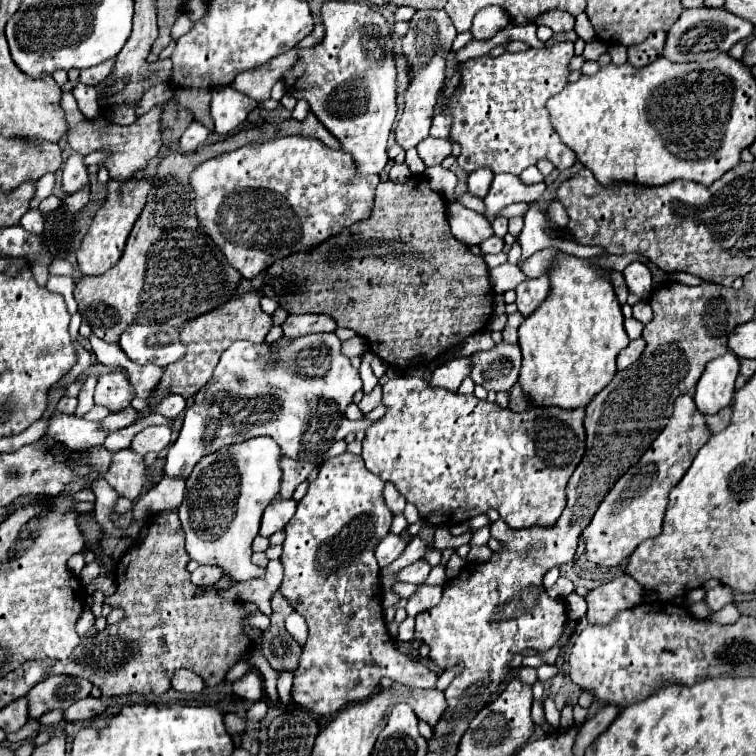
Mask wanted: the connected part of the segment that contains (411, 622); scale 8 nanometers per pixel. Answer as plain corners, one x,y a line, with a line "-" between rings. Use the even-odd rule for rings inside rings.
407,616
401,624
399,624
399,640
413,640
413,628
415,628
415,618

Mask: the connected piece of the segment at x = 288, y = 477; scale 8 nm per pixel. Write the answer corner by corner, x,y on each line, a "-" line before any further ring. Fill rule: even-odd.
283,458
281,460
281,470
283,470
283,482
281,482
281,498
291,498
295,488
307,480
307,476
313,470
313,462
301,462
293,458

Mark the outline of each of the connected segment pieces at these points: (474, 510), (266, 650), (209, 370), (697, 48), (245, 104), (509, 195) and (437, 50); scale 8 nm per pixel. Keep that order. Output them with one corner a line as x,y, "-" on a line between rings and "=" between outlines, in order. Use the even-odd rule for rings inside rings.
415,376
391,378
383,386
387,414
366,430
363,460
369,472
389,480
415,504
421,518
431,526
455,526
495,508
511,528
551,526
565,508
565,486
585,454
585,408
565,410
559,406
537,406
527,412
499,408
497,402
477,400
473,394
455,394
429,388
=
271,616
271,628
265,630
263,638
263,654
279,672
295,670
303,652
303,646
299,646
299,642
285,630
283,618
285,616
=
249,290
249,292
243,292
243,294
237,294
237,296
229,298
227,302
217,306
215,310
205,312
199,318
193,318
193,320
185,322
179,328
181,342
185,346
185,356
177,362
169,364
163,370
163,376
161,376
159,384
153,388
149,400
153,404
157,404
169,394
179,394
183,398
195,396
197,390
201,390
209,382
209,378
211,378
211,374
213,374
213,370
219,362
219,356
223,354
223,350
227,350
227,346
233,340
263,342
267,332
273,326
273,316
261,310
261,298
263,298
263,292
=
687,8
667,32
667,50
663,50
663,56
671,62
705,62
721,52
727,52
739,40
751,36
751,32
753,24
749,20
739,18
723,8
=
233,86
213,88
209,110
211,110
213,124
215,124
215,132
229,134
229,132
237,130
247,120
247,114
255,106
259,106
259,104
255,100
247,98
245,94
237,92
=
499,174
495,176
493,184
491,184
491,190
489,194
483,198
485,202
485,218
489,222
493,222
499,212
513,204
513,202
533,202
533,200
539,200
541,194
545,192
545,182
539,182
539,184
531,184
531,186
525,186
519,176
513,176
513,174
=
419,10
409,20
409,30
401,38
401,54
405,56
409,68
409,86
405,92
405,110
395,128
395,138
405,150
417,146
423,138
429,136
435,104
445,86
445,62
451,52
455,34
455,26
445,10

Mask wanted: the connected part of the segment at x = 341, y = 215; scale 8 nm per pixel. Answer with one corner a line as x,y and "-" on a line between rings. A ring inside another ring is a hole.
285,136
241,146
239,150
199,164
191,174
199,224
243,278
255,278
271,266
271,262
295,250
311,250
311,246
327,240
331,234
339,234
339,230
367,218
373,208
377,184
379,176
357,176
353,158
343,154
343,150
331,150
323,142
303,136

